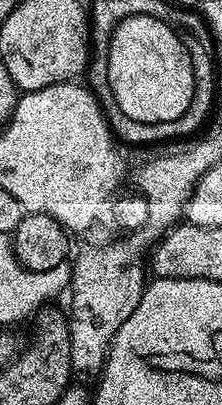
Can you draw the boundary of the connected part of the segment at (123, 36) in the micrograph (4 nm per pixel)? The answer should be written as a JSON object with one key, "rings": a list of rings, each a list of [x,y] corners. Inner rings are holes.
{"rings":[[[129,16],[114,27],[110,39],[110,53],[106,61],[108,70],[106,80],[110,84],[110,92],[118,103],[118,108],[127,117],[127,121],[136,124],[173,124],[192,102],[194,93],[194,67],[192,58],[186,49],[181,35],[170,29],[171,25],[164,20],[151,16]]]}

